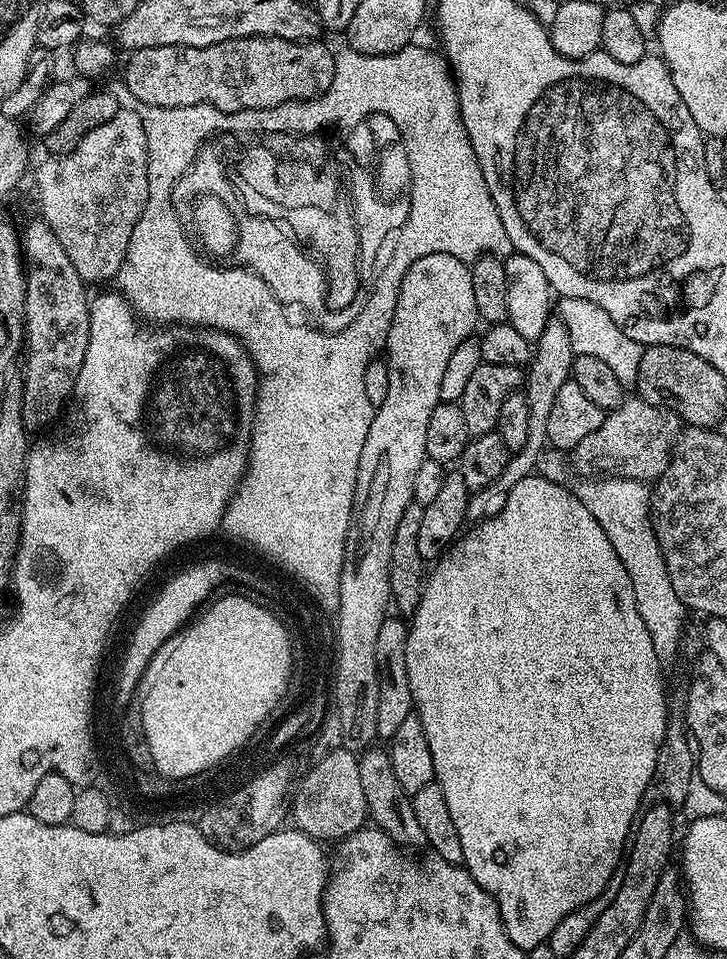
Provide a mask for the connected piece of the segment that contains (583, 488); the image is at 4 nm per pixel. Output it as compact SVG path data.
M560 450L543 453L542 472L555 484L567 485L568 479L574 477L570 490L580 499L582 506L586 506L586 510L594 514L602 530L606 530L606 538L610 538L614 554L622 558L622 566L626 566L630 586L634 590L638 614L642 614L642 622L646 622L646 630L650 630L654 654L658 654L661 666L668 666L680 648L680 631L684 628L686 609L684 603L674 594L674 582L670 582L668 567L658 546L656 532L652 528L653 493L649 485L642 480L631 480L629 476L574 475L569 457Z

